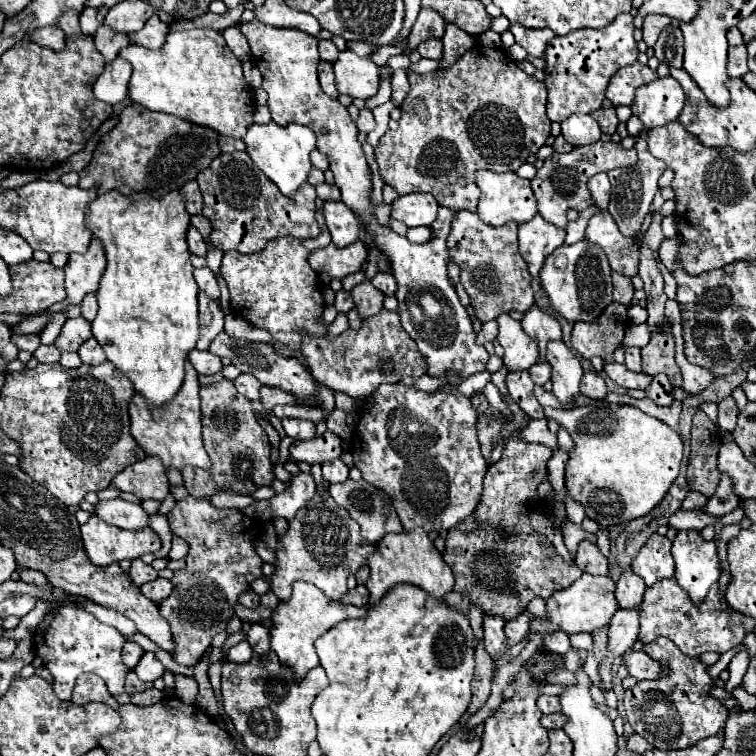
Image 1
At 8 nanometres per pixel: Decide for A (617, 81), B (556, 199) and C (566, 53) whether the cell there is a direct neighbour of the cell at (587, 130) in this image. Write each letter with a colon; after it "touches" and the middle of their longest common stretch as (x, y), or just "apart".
A: apart
B: touches (587, 144)
C: touches (575, 114)

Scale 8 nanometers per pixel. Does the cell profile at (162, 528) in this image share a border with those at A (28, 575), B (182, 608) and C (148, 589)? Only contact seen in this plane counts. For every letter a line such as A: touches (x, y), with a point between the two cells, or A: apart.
A: apart
B: touches (170, 526)
C: apart

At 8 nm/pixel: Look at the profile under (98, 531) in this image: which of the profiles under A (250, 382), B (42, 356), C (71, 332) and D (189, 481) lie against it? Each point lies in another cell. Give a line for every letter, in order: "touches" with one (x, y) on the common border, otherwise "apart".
A: apart
B: apart
C: apart
D: apart

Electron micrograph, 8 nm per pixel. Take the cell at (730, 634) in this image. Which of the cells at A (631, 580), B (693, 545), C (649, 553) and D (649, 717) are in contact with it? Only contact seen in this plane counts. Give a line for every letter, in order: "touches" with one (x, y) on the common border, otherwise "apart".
A: touches (642, 596)
B: touches (688, 593)
C: touches (660, 580)
D: touches (674, 644)

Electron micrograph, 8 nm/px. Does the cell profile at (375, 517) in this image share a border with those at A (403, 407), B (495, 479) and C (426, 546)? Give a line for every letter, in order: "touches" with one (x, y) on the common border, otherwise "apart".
A: touches (390, 500)
B: apart
C: touches (387, 534)

